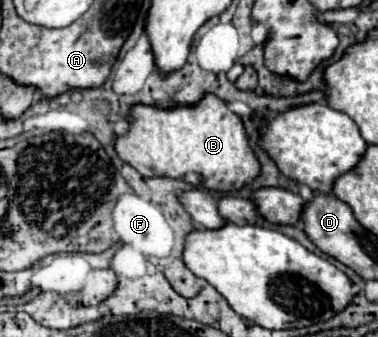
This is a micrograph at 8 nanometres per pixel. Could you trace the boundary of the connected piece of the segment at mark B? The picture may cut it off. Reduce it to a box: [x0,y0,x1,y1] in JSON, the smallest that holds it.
[115,98,261,192]

